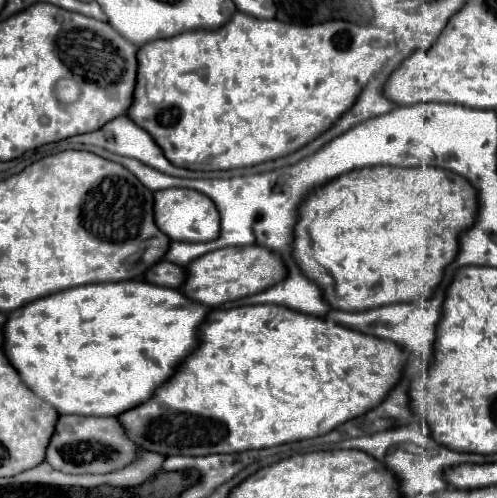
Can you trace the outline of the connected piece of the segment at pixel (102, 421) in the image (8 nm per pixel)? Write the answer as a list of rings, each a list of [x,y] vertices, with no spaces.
[[[61,415],[57,423],[57,431],[47,447],[47,463],[53,469],[71,475],[113,473],[115,469],[123,469],[123,465],[131,465],[131,461],[135,461],[137,455],[139,455],[139,447],[127,441],[127,433],[119,429],[119,421],[115,421],[115,417]]]

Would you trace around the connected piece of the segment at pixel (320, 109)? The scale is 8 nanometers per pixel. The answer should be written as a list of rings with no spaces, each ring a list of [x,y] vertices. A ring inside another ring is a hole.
[[[237,13],[231,19],[231,23],[223,29],[187,31],[187,33],[175,35],[171,39],[157,39],[157,41],[145,43],[137,53],[139,71],[137,71],[135,101],[129,107],[127,115],[157,141],[157,145],[163,149],[165,157],[177,167],[187,167],[187,169],[193,169],[193,171],[229,171],[229,169],[239,169],[239,167],[251,167],[251,165],[259,165],[259,163],[265,163],[265,161],[273,161],[273,159],[291,155],[297,149],[305,147],[309,141],[317,139],[327,129],[331,129],[335,125],[335,121],[345,111],[349,111],[349,107],[357,101],[359,93],[367,87],[371,77],[377,71],[381,71],[383,65],[395,53],[397,53],[397,45],[395,45],[393,33],[387,31],[387,29],[381,29],[381,27],[357,25],[357,23],[339,21],[339,19],[313,25],[279,23],[275,19],[271,19],[271,21],[263,19],[261,21],[261,19],[253,19],[253,17],[247,17],[243,13]]]

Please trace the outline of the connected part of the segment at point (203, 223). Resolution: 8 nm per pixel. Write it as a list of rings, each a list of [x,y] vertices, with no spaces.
[[[167,189],[155,193],[155,223],[173,241],[211,241],[219,237],[219,211],[215,203],[193,189]]]

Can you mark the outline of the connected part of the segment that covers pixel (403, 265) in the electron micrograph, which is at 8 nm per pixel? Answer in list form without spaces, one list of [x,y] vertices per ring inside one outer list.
[[[363,167],[315,189],[299,207],[293,257],[301,271],[315,281],[333,309],[363,311],[379,305],[407,303],[433,297],[445,267],[455,261],[459,237],[475,223],[479,203],[471,183],[439,167]]]

